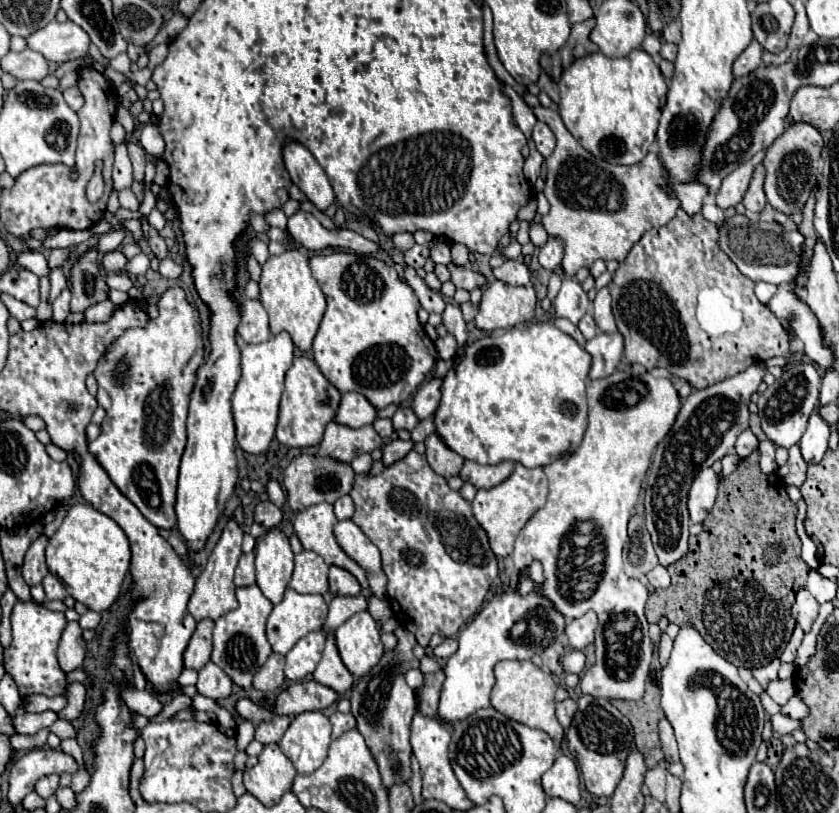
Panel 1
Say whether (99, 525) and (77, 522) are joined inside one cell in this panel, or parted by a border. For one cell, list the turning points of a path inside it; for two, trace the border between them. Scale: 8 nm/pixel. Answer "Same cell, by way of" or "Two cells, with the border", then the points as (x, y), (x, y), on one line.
Same cell, by way of (84, 537)

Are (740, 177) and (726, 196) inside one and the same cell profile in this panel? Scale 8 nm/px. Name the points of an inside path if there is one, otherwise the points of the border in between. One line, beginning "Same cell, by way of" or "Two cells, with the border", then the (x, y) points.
Same cell, by way of (728, 185)

